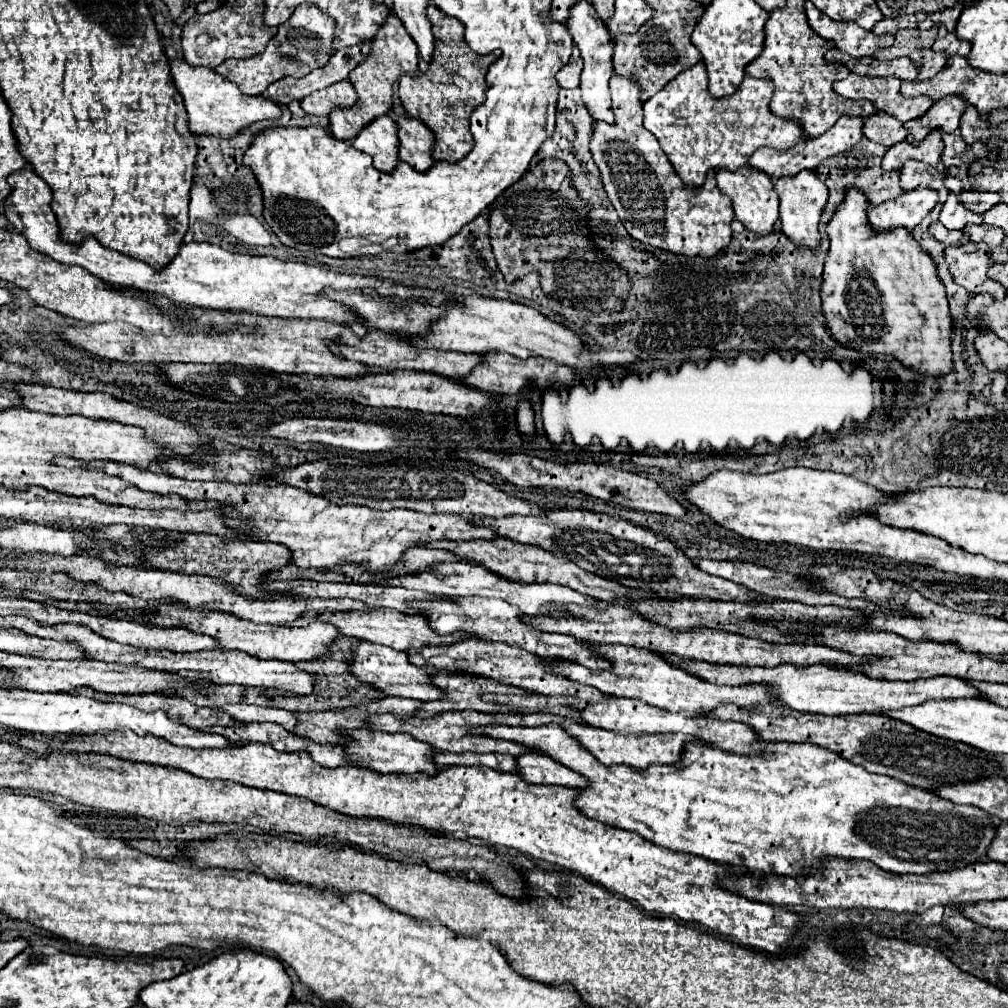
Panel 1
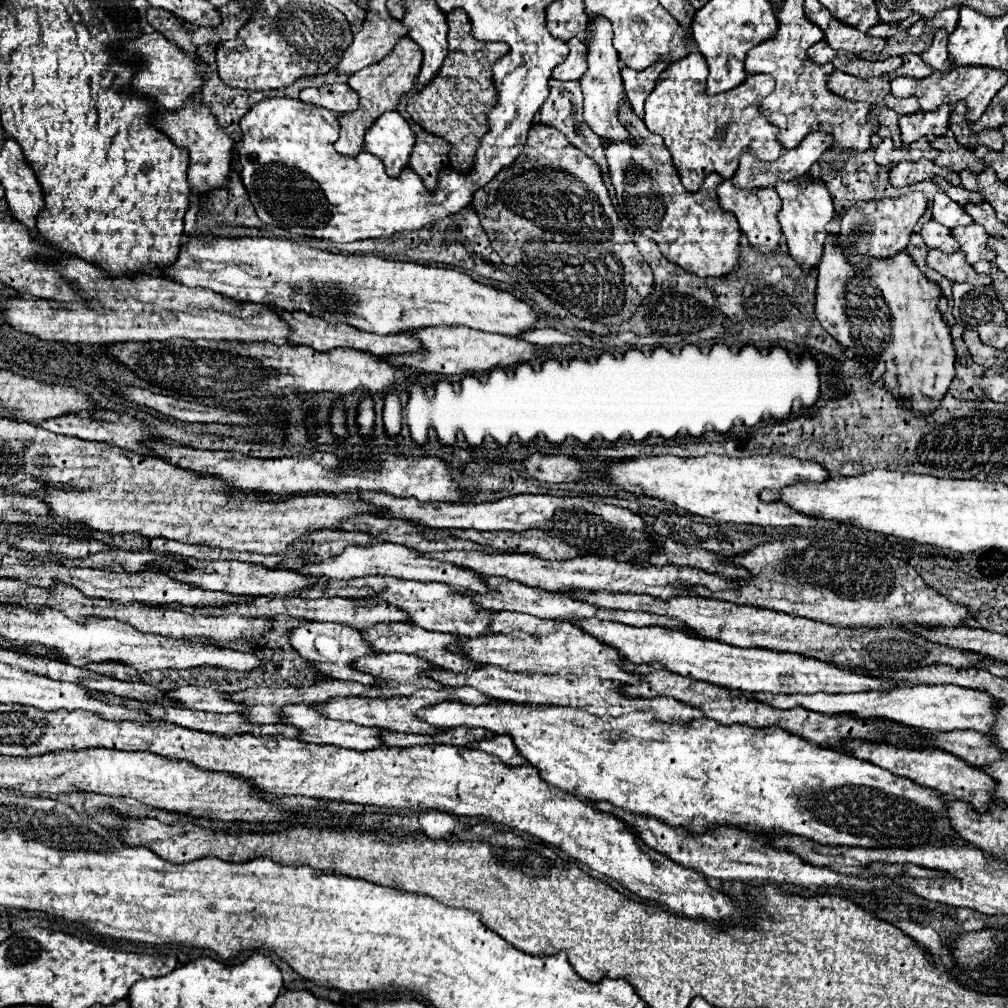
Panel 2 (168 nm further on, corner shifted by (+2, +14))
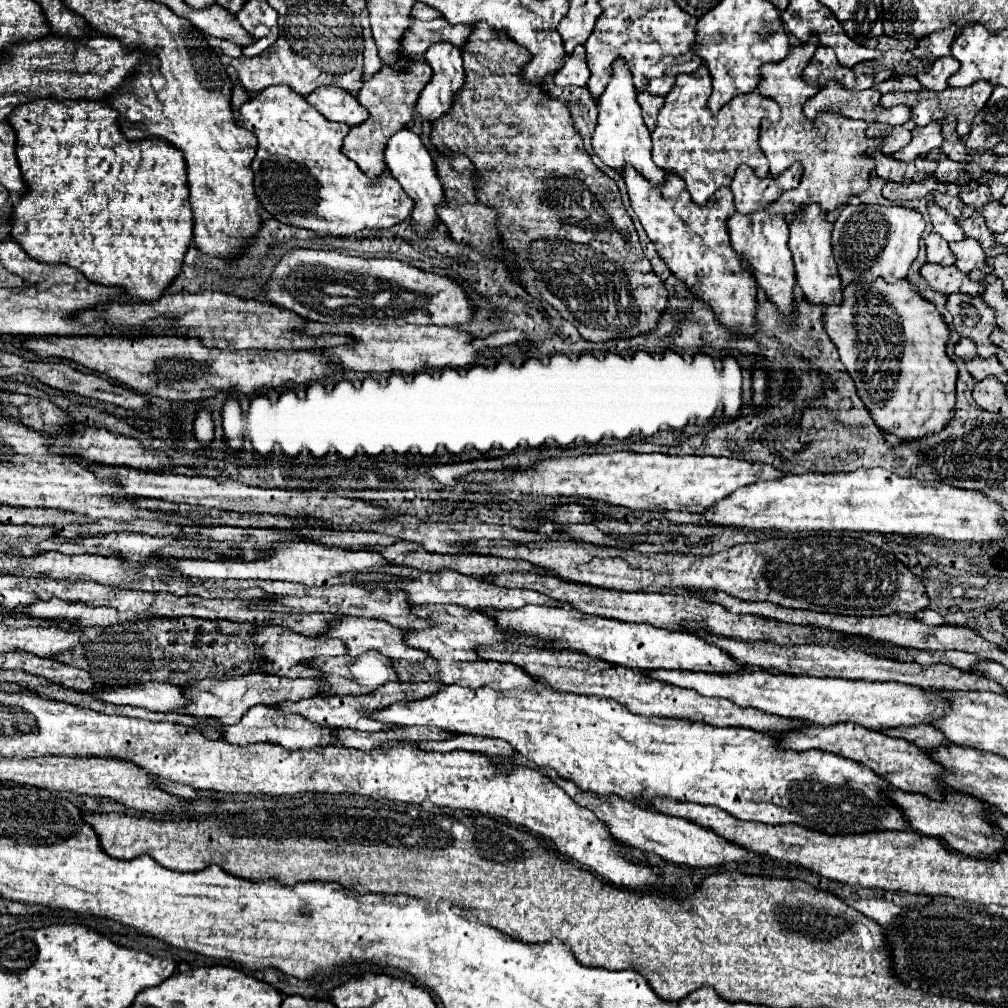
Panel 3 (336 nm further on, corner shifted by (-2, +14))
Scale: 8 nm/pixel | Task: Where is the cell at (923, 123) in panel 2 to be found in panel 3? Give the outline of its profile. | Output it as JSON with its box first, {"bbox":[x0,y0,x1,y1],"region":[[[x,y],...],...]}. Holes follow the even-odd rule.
{"bbox":[895,122,943,160],"region":[[[931,122],[927,126],[913,128],[911,134],[913,134],[911,142],[905,148],[901,148],[899,152],[895,152],[897,160],[915,160],[915,156],[923,156],[929,150],[939,148],[941,142],[943,142],[941,124],[939,122]]]}

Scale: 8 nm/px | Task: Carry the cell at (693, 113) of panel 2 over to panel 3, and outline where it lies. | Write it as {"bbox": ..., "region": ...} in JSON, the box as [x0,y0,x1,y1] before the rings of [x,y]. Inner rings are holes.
{"bbox":[655,64,779,204],"region":[[[705,64],[691,74],[677,76],[671,92],[665,96],[665,104],[659,110],[655,126],[655,164],[681,176],[697,204],[705,204],[717,188],[729,186],[739,164],[751,166],[759,178],[769,176],[767,158],[759,148],[759,124],[761,118],[779,114],[779,110],[775,112],[779,104],[757,92],[739,94],[713,114],[707,108],[709,90],[711,74]]]}

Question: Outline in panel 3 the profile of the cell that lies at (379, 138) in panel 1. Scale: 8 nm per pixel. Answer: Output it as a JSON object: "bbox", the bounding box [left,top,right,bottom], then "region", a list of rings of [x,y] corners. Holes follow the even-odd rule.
{"bbox":[385,128,445,234],"region":[[[401,128],[397,130],[385,150],[385,164],[387,164],[387,170],[397,178],[397,182],[401,184],[401,188],[407,192],[409,198],[413,198],[415,202],[415,208],[413,208],[413,226],[419,234],[427,234],[433,226],[437,226],[437,212],[435,212],[435,206],[443,204],[445,202],[445,196],[443,196],[443,188],[441,188],[441,182],[437,180],[437,174],[435,174],[435,164],[433,164],[433,158],[431,154],[427,152],[427,148],[423,146],[421,138],[409,130],[409,128]]]}

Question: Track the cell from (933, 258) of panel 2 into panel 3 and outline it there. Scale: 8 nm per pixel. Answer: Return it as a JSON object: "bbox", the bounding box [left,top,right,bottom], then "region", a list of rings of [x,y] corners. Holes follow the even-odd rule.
{"bbox":[921,264,983,296],"region":[[[923,264],[921,268],[921,276],[929,282],[929,286],[937,292],[943,294],[953,294],[953,292],[965,292],[965,294],[973,294],[973,296],[981,296],[983,292],[983,284],[973,282],[969,278],[969,274],[961,272],[955,266],[941,266],[941,264]]]}

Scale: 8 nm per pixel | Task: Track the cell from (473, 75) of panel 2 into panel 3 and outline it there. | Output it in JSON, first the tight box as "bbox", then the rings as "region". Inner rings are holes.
{"bbox":[429,20,667,342],"region":[[[483,20],[473,24],[473,30],[471,30],[471,34],[469,34],[469,38],[465,42],[465,48],[461,50],[461,58],[463,58],[463,68],[465,68],[465,84],[455,94],[455,100],[453,100],[449,112],[443,114],[441,118],[437,118],[431,124],[429,140],[443,154],[465,154],[473,162],[473,166],[475,166],[475,172],[473,172],[475,196],[477,196],[479,204],[483,204],[487,208],[493,208],[499,214],[499,218],[497,218],[499,238],[501,238],[501,244],[509,252],[519,256],[519,262],[521,262],[519,264],[519,268],[521,268],[519,280],[521,280],[521,286],[531,296],[549,302],[555,310],[559,310],[559,314],[563,318],[571,320],[571,324],[575,324],[575,328],[579,330],[579,334],[585,340],[605,342],[605,340],[611,340],[611,338],[633,338],[633,336],[639,336],[639,334],[645,334],[645,332],[653,330],[657,320],[659,320],[659,312],[663,312],[663,308],[667,308],[667,290],[665,290],[663,282],[655,276],[649,260],[643,254],[637,230],[633,226],[633,220],[625,212],[625,206],[621,202],[621,194],[619,194],[617,184],[591,162],[591,156],[583,148],[581,136],[573,128],[573,122],[571,122],[571,116],[567,112],[565,102],[563,100],[553,100],[553,98],[547,96],[547,92],[543,88],[531,88],[531,84],[521,80],[519,72],[521,72],[523,64],[527,64],[527,60],[531,60],[529,52],[523,46],[515,44],[511,38],[497,36],[495,30],[487,22],[483,22]]]}

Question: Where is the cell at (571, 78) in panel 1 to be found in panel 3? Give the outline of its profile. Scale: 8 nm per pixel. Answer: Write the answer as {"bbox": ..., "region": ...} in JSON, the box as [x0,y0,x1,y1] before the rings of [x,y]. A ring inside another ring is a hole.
{"bbox":[553,46,589,86],"region":[[[577,46],[571,56],[567,56],[563,68],[555,72],[553,82],[557,86],[585,86],[589,80],[589,68],[585,62],[585,46]]]}

